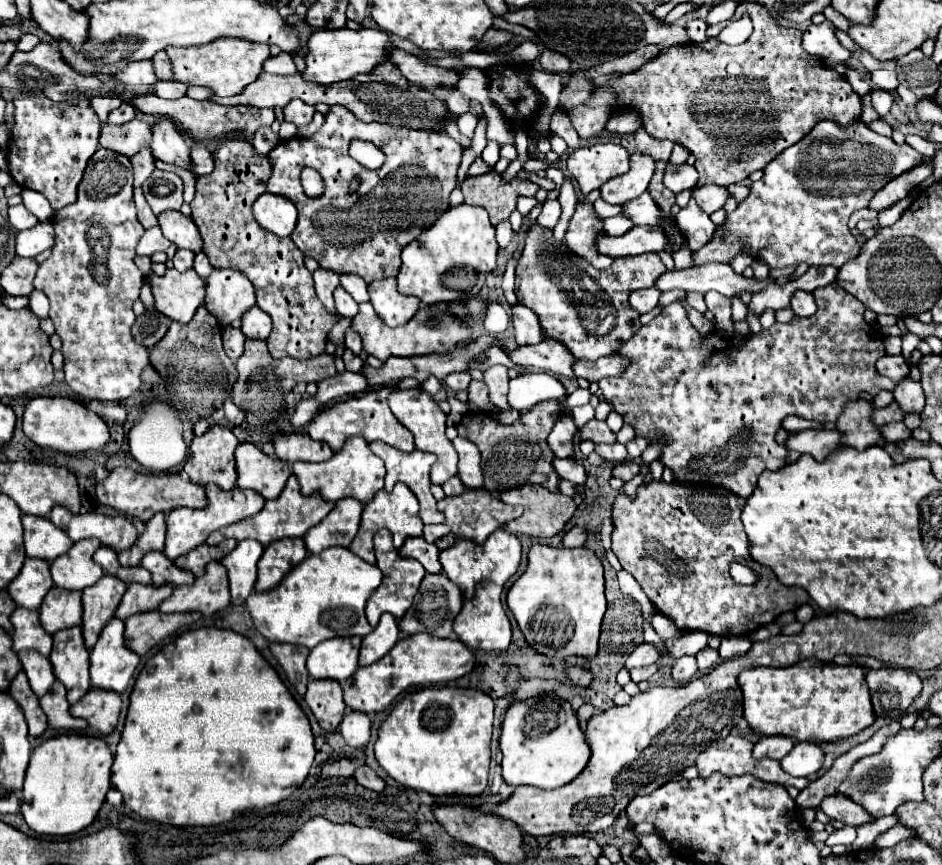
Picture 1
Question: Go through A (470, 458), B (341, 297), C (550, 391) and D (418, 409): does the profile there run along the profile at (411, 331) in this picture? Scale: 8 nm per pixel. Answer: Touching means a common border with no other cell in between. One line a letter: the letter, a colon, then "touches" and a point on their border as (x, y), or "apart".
A: apart
B: touches (357, 311)
C: apart
D: apart

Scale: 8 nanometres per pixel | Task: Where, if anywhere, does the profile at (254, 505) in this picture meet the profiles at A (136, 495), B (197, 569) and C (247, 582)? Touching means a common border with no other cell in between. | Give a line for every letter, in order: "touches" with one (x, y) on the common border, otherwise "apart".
A: touches (193, 508)
B: touches (189, 552)
C: apart

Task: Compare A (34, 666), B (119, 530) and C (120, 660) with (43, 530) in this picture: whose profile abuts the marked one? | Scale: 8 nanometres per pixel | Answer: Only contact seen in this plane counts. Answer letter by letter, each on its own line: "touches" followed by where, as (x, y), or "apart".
A: apart
B: touches (60, 528)
C: apart

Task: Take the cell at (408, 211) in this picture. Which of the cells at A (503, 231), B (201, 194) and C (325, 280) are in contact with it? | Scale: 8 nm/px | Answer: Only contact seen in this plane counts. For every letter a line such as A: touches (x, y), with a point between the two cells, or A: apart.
A: apart
B: touches (270, 173)
C: touches (329, 270)

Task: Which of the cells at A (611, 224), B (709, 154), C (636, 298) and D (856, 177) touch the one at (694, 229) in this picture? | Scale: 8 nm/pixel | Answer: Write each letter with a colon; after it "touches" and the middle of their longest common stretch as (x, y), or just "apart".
A: apart
B: apart
C: apart
D: touches (706, 241)

